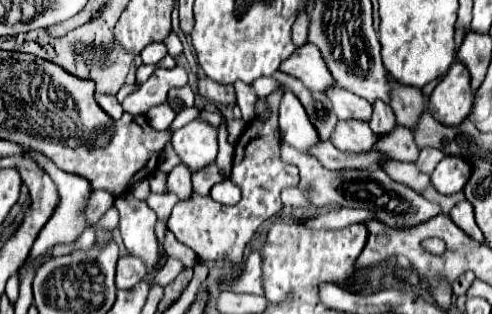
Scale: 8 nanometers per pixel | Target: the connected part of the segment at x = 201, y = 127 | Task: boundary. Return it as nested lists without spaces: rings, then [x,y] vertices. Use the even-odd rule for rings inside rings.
[[[198,118],[174,132],[172,148],[190,172],[202,170],[216,160],[218,154],[216,132],[218,132],[216,128],[208,126],[206,122],[200,122]]]

